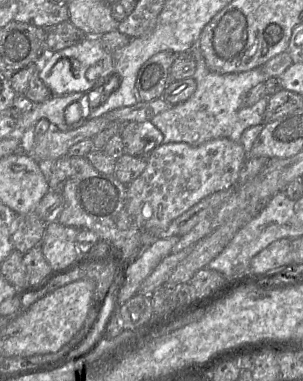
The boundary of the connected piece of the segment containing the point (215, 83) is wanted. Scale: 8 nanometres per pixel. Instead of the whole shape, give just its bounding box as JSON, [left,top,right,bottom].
[150,46,269,146]

